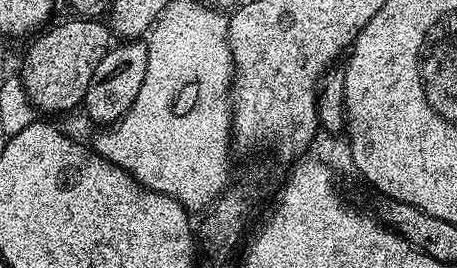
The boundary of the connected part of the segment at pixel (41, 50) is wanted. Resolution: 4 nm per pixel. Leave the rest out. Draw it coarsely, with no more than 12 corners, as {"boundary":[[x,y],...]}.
{"boundary":[[102,20],[34,38],[21,80],[36,110],[82,106],[112,44]]}

